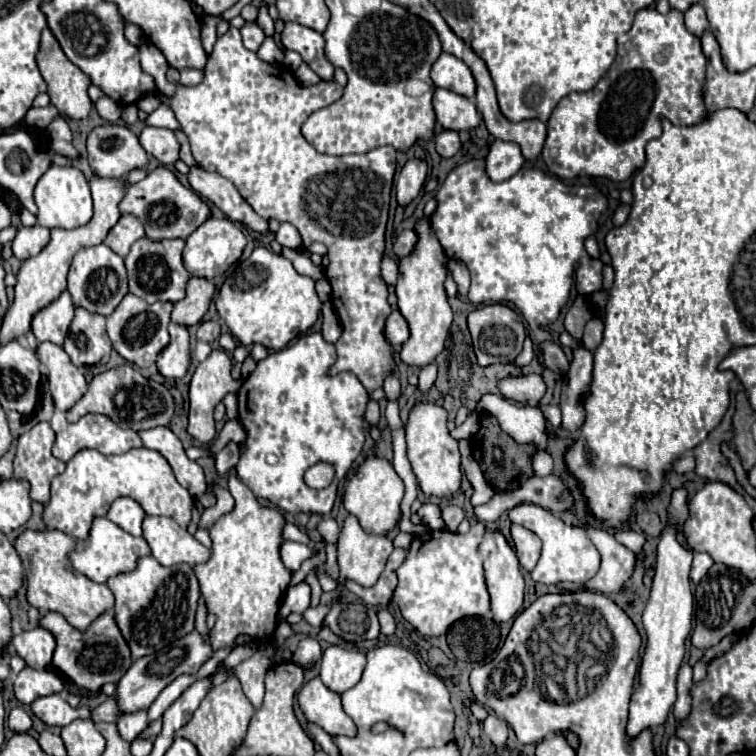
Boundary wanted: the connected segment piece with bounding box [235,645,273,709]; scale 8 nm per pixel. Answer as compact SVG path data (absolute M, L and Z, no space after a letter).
M259 645L251 659L247 659L235 667L235 675L243 685L243 693L253 703L255 709L259 709L261 701L263 701L263 693L265 693L263 677L267 673L267 669L271 667L271 653L273 653L273 649L265 649L265 645Z

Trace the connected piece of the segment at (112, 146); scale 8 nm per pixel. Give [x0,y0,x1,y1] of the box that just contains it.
[87,125,147,177]

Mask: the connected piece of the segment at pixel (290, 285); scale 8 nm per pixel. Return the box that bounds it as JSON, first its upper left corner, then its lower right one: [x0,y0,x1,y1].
[215,247,321,351]

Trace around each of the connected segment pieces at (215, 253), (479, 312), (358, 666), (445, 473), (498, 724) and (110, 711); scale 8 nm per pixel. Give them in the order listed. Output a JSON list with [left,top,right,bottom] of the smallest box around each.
[[183,219,247,279],[469,303,525,365],[321,645,365,693],[407,399,461,497],[483,715,509,745],[93,695,119,721]]

